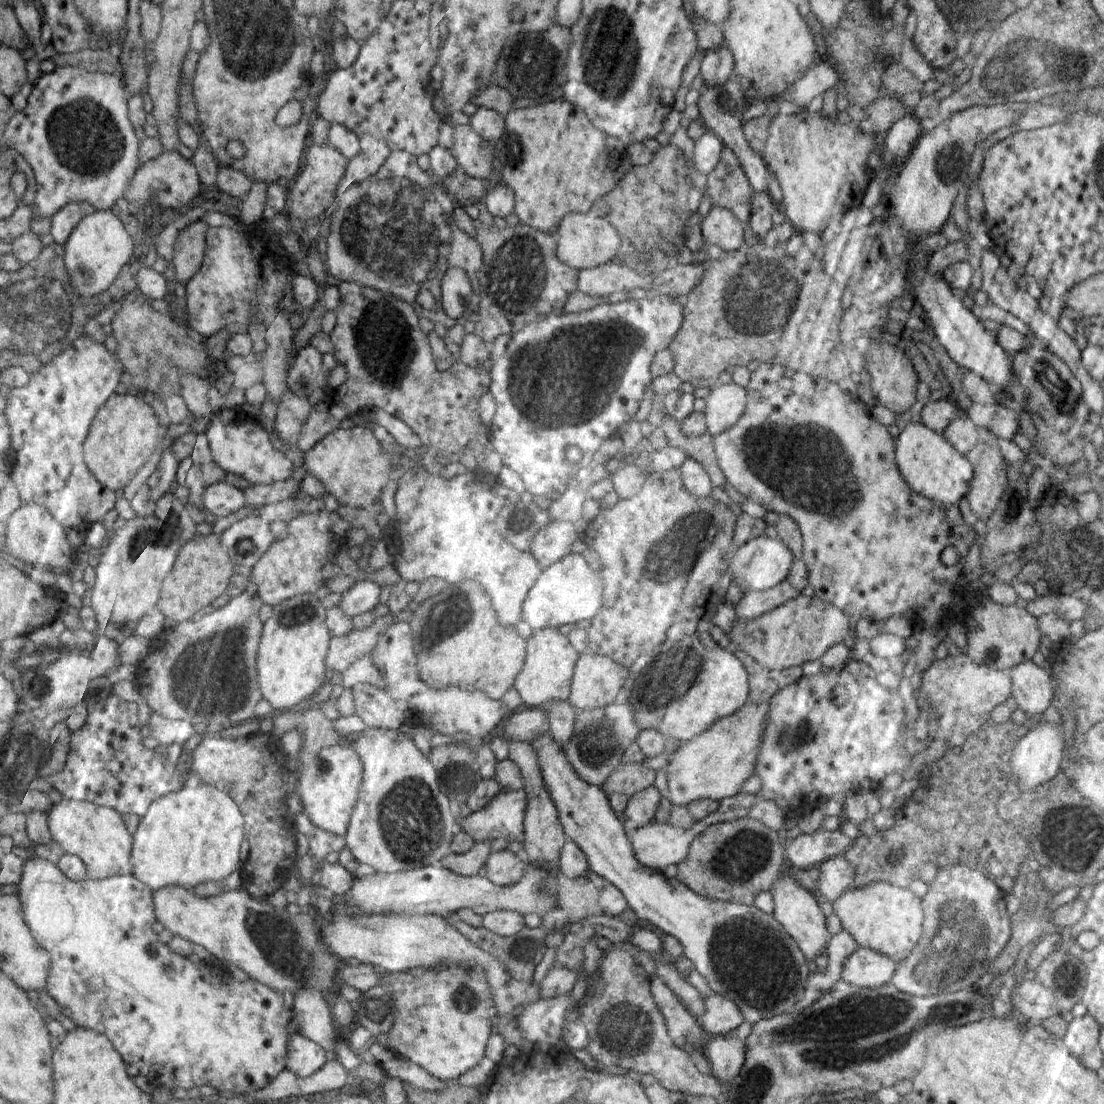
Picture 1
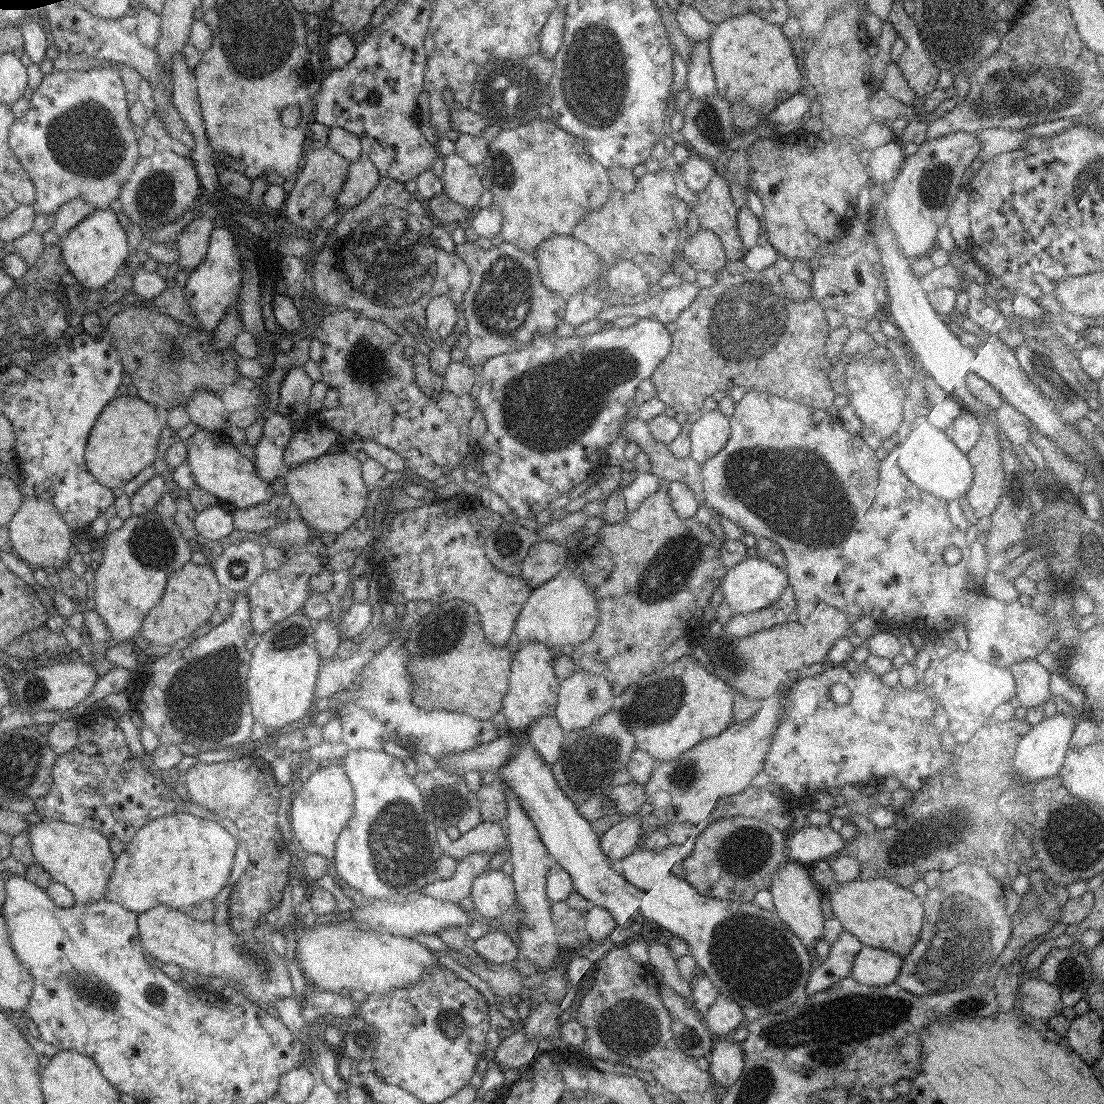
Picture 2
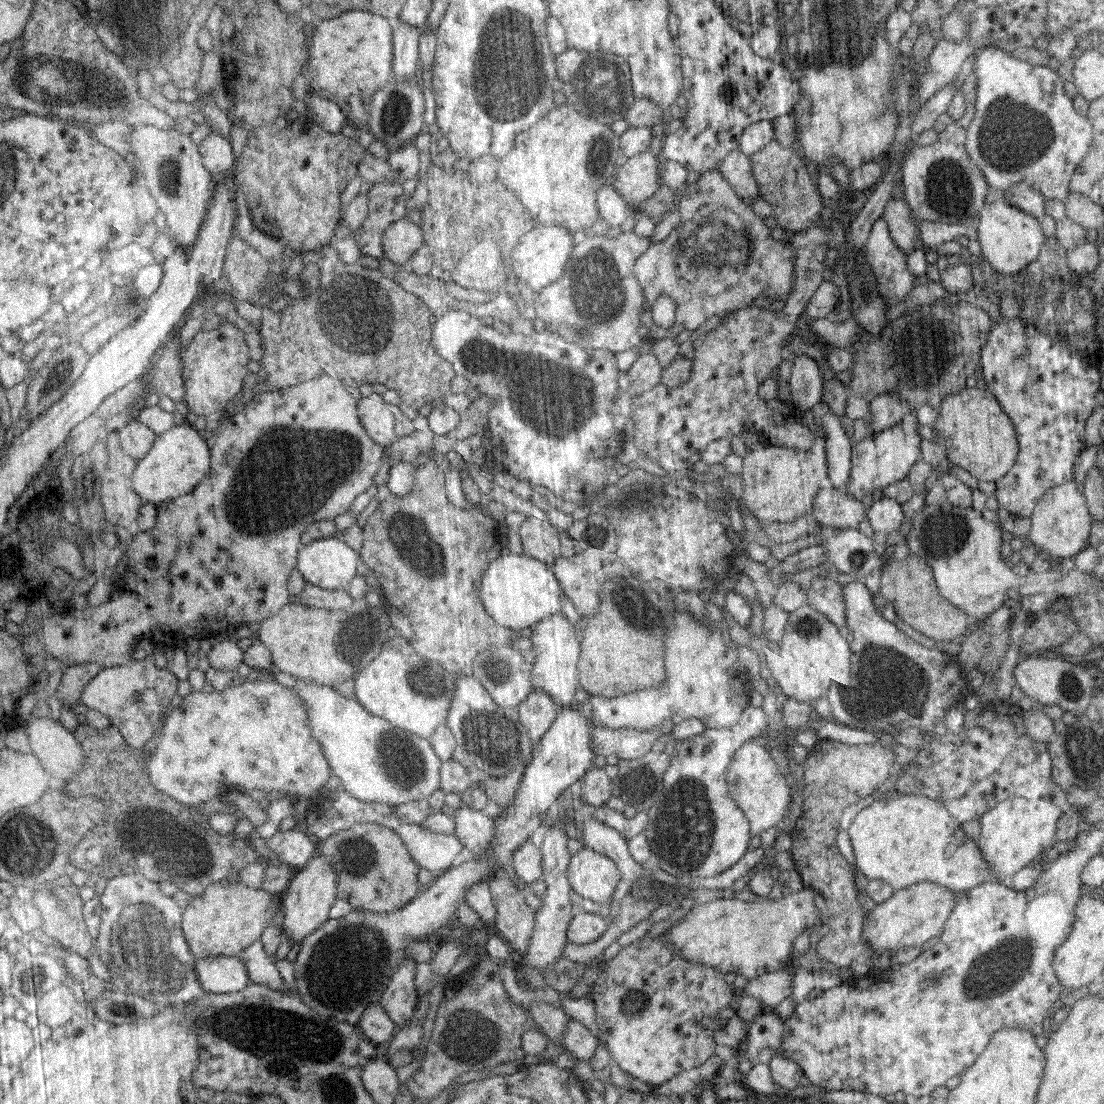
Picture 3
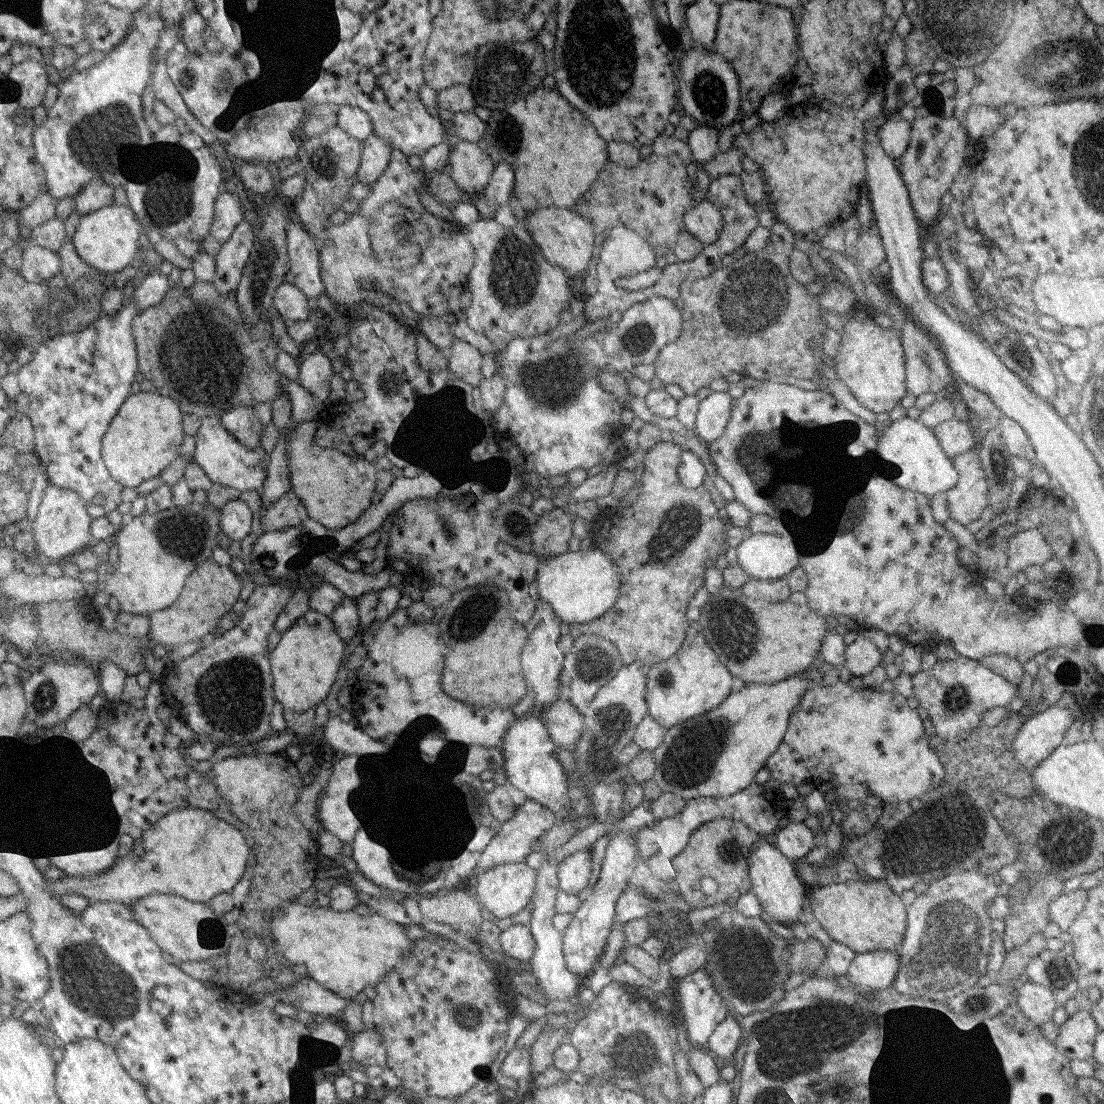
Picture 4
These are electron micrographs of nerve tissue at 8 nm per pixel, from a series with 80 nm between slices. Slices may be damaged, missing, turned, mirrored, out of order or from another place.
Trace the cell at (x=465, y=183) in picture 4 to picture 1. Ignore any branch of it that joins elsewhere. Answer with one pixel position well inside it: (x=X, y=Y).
(x=473, y=152)

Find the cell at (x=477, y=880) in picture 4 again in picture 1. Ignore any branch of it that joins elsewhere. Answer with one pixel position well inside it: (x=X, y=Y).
(x=506, y=868)

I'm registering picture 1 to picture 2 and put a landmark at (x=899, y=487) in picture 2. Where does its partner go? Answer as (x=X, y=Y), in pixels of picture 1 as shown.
(x=897, y=488)

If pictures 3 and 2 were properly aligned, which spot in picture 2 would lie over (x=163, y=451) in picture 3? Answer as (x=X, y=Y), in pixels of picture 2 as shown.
(x=939, y=444)

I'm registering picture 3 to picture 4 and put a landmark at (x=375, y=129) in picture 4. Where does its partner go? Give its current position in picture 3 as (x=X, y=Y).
(x=732, y=144)

